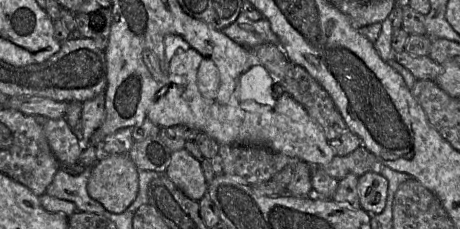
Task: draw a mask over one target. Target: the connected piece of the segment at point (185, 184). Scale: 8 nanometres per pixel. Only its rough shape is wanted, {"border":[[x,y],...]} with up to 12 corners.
{"border":[[172,152],[167,177],[189,198],[208,190],[201,162]]}

